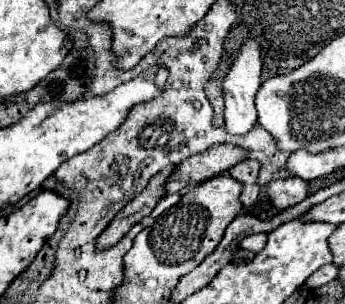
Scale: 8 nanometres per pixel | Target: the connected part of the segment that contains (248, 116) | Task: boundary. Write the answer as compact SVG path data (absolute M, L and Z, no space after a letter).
M245 39L237 59L233 61L225 83L223 83L223 91L225 91L225 129L229 135L247 135L255 123L257 123L257 109L255 109L255 95L261 87L261 49L257 45L257 41L253 39Z

